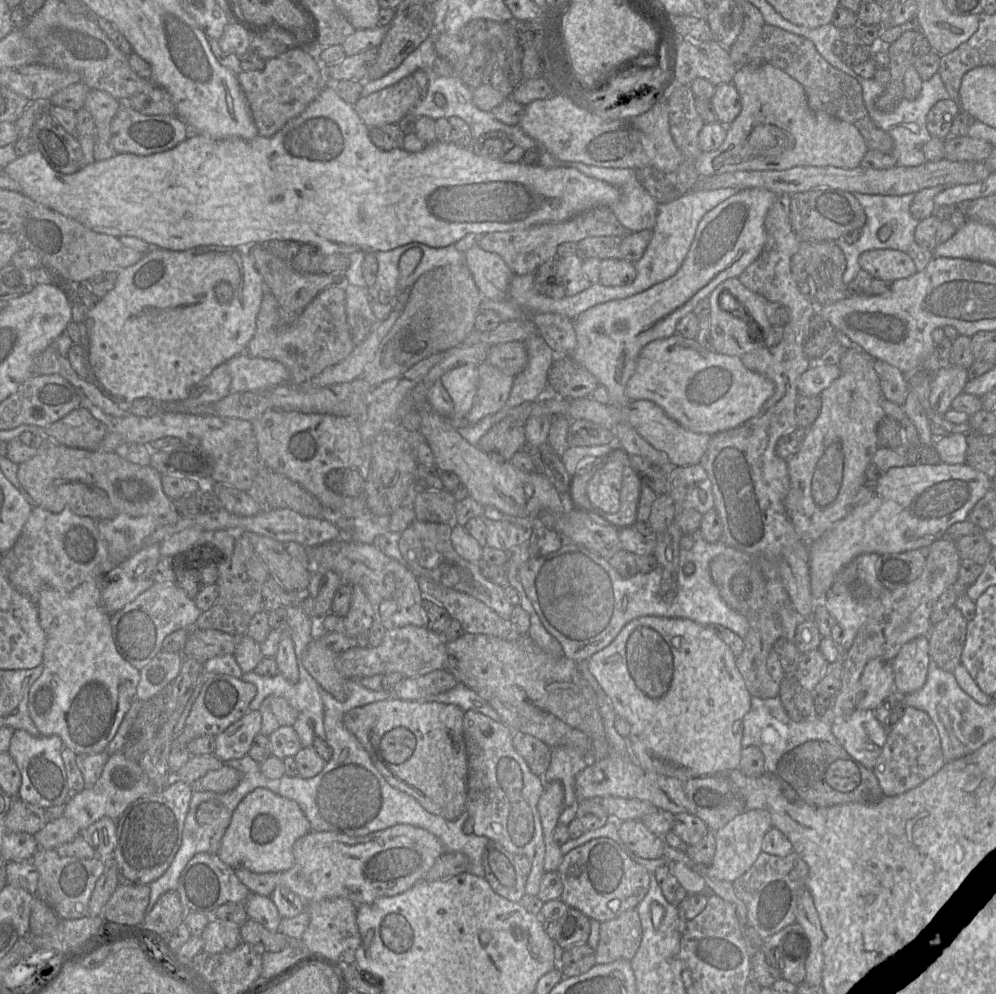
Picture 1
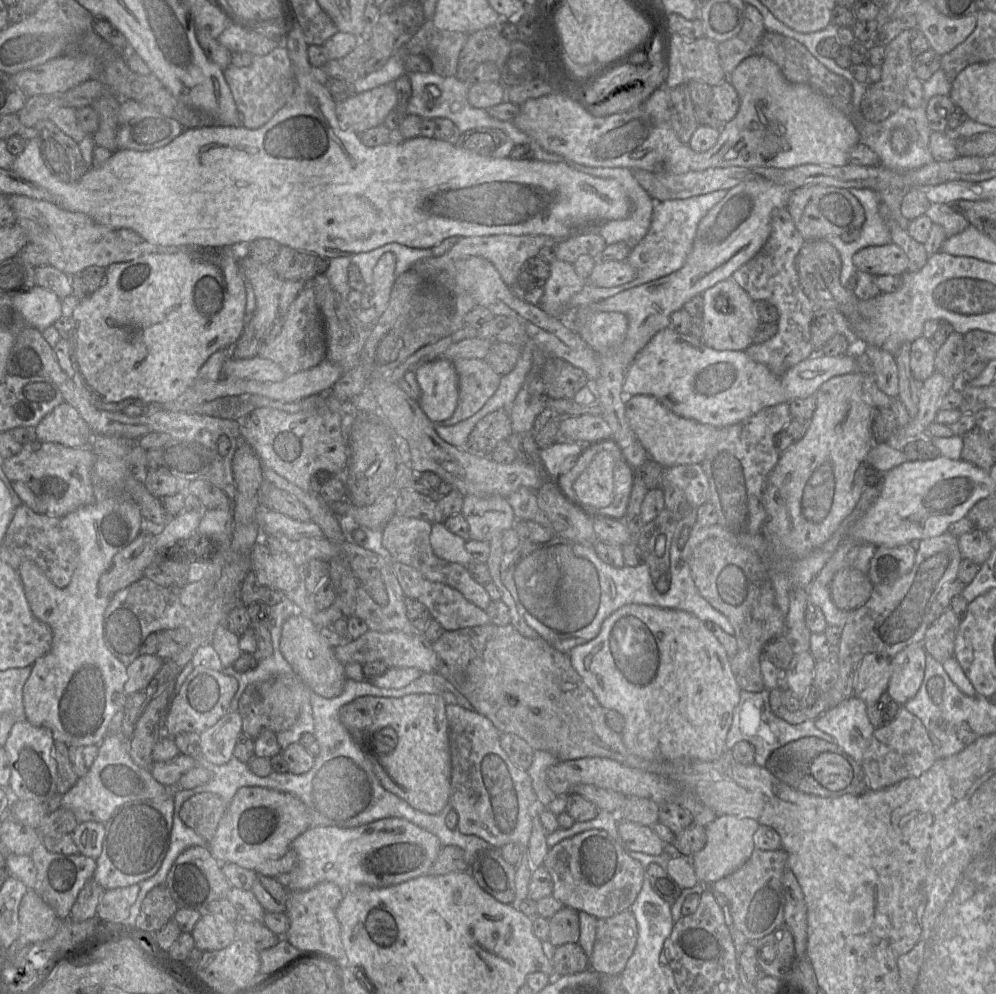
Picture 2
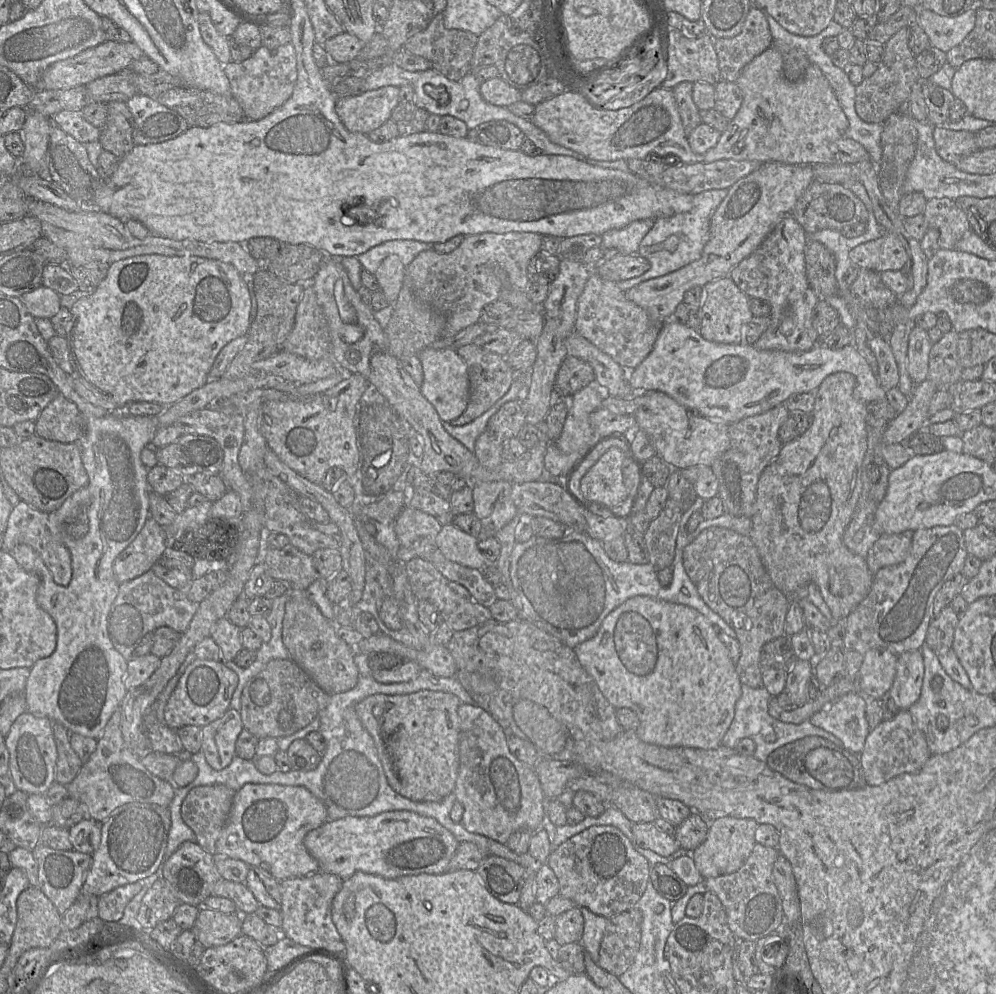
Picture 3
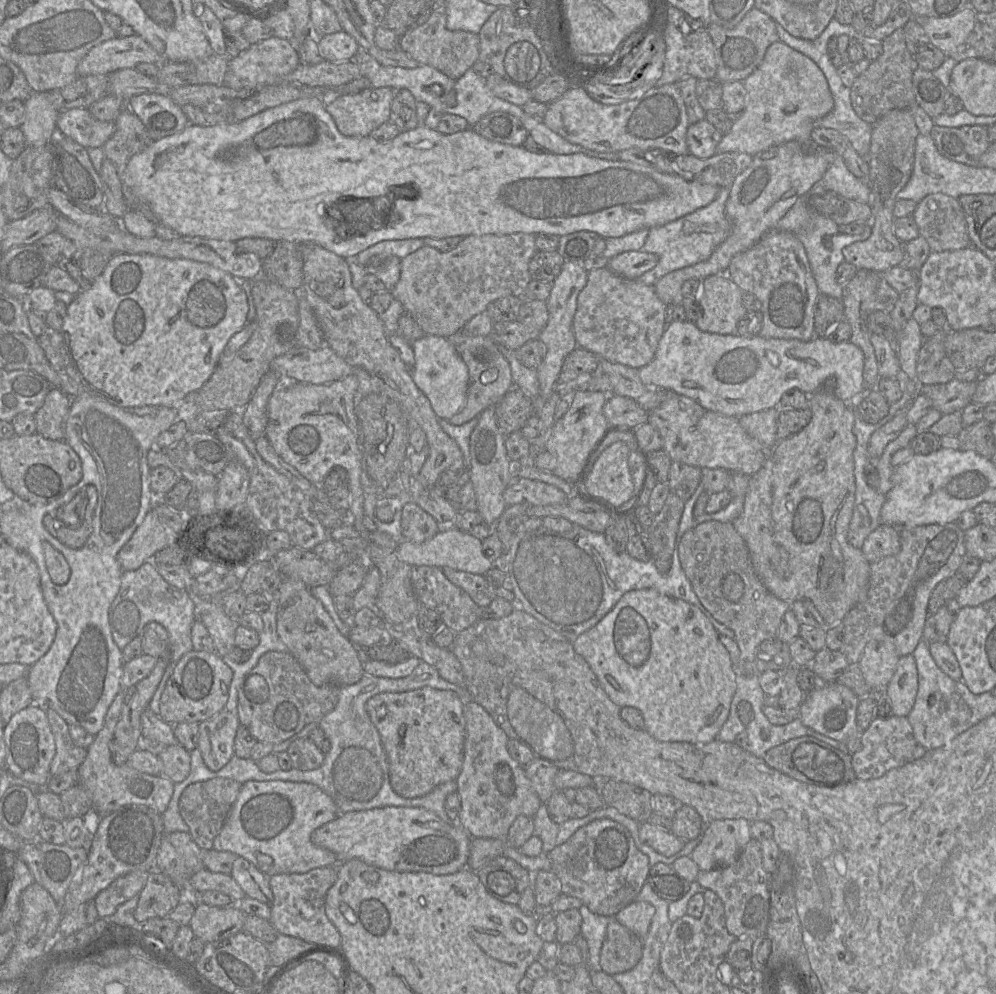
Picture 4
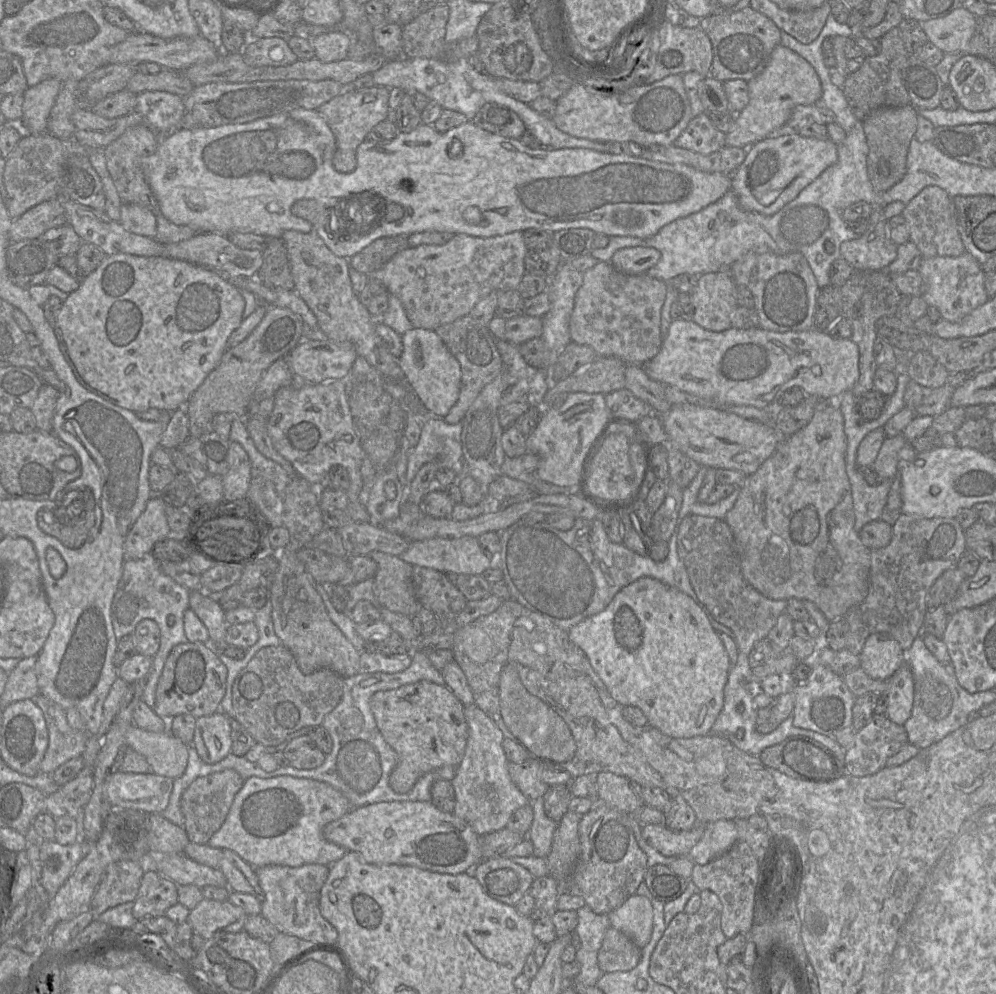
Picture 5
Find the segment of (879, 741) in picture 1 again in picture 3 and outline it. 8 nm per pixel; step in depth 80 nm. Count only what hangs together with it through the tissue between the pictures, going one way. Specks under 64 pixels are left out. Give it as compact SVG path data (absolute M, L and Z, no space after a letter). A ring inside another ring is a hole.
M859 692L846 693L808 721L836 737L843 748L859 755L870 730L865 716L866 699Z

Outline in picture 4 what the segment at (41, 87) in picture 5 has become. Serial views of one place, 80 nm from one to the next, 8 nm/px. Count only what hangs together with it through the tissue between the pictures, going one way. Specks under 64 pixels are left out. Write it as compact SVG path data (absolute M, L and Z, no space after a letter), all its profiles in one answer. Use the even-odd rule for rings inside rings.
M34 92L24 101L24 122L20 126L26 145L42 147L56 138L59 112L50 103L49 92Z

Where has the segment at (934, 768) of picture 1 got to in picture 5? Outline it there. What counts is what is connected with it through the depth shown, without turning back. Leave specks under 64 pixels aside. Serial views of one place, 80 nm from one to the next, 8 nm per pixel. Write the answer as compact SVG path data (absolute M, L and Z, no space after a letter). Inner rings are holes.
M873 715L868 723L854 733L854 744L845 751L845 771L853 776L867 776L886 767L887 760L908 743L903 725L892 722L887 716Z

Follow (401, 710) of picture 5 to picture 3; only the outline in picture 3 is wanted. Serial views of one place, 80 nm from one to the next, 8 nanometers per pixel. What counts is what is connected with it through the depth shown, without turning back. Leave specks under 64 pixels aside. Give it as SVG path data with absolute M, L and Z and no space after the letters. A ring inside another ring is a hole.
M420 690L406 695L375 694L356 706L356 713L374 744L391 788L414 802L437 802L453 792L459 769L458 708L461 701L451 693Z

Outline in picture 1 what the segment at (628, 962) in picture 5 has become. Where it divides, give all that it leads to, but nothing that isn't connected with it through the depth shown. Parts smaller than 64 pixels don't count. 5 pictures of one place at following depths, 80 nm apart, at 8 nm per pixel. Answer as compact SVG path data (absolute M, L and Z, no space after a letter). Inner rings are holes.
M635 908L600 923L599 940L595 949L596 964L608 964L618 959L631 961L641 940L641 920Z

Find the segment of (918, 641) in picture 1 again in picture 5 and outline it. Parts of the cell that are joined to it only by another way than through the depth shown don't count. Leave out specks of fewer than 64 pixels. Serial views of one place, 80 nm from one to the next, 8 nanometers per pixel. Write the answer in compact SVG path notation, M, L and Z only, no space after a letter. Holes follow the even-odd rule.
M902 665L889 679L886 697L886 716L903 725L911 716L914 701L914 679L911 669Z

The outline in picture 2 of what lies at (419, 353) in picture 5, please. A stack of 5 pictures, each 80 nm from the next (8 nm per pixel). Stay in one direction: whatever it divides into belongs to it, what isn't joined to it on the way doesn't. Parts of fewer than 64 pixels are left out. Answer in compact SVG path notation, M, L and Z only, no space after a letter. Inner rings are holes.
M438 358L416 368L420 386L420 405L434 423L450 418L458 405L458 375L454 363Z

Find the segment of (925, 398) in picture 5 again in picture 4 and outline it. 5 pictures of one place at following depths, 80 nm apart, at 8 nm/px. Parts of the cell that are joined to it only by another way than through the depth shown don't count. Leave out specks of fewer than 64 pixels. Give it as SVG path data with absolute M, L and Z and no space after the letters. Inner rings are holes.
M956 379L946 384L919 385L917 382L917 395L924 395L931 400L932 409L942 413L951 414L962 411L972 403L977 382L961 382Z

